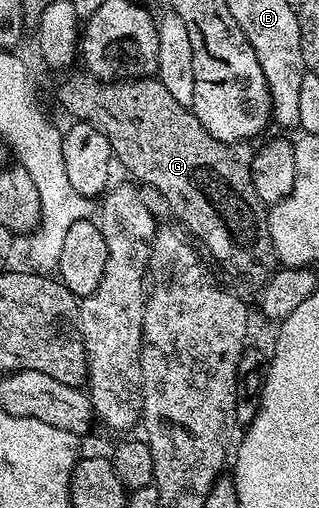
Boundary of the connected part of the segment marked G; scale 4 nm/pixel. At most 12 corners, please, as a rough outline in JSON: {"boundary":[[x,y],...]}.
{"boundary":[[73,73],[58,103],[107,135],[238,285],[278,260],[254,146],[207,135],[156,76]]}

